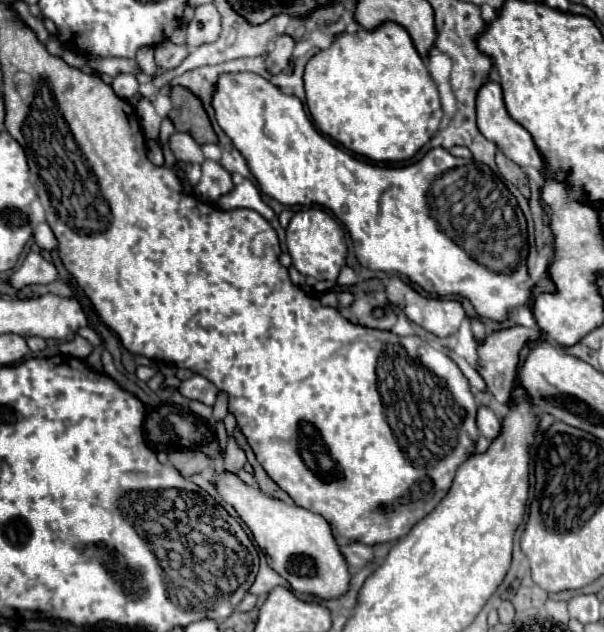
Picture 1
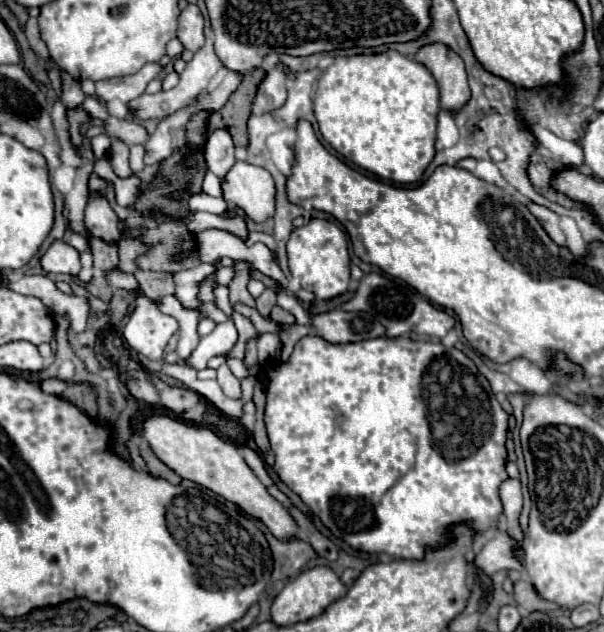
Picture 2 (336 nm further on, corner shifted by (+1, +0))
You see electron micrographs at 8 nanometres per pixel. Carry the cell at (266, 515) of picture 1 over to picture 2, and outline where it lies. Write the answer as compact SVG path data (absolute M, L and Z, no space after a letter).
M151 414L143 422L143 436L151 444L157 458L165 462L181 478L201 484L211 492L223 496L225 500L237 504L249 516L261 520L271 530L273 536L281 536L281 540L297 536L297 522L293 520L293 516L267 492L261 480L247 466L239 450L231 442L221 440L211 428L185 424L183 420L171 418L167 414Z

